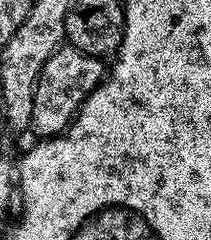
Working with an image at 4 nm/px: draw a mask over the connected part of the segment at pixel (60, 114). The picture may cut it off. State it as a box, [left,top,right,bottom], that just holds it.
[29,43,107,138]

